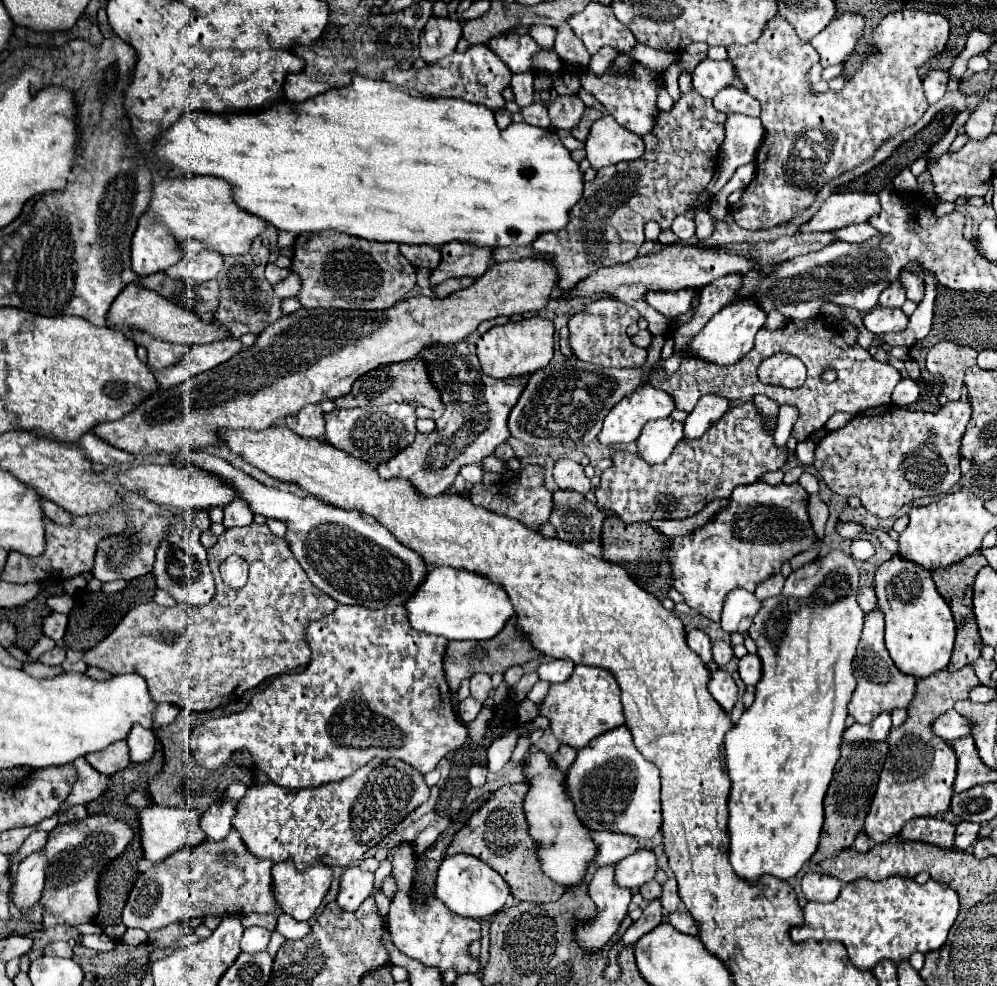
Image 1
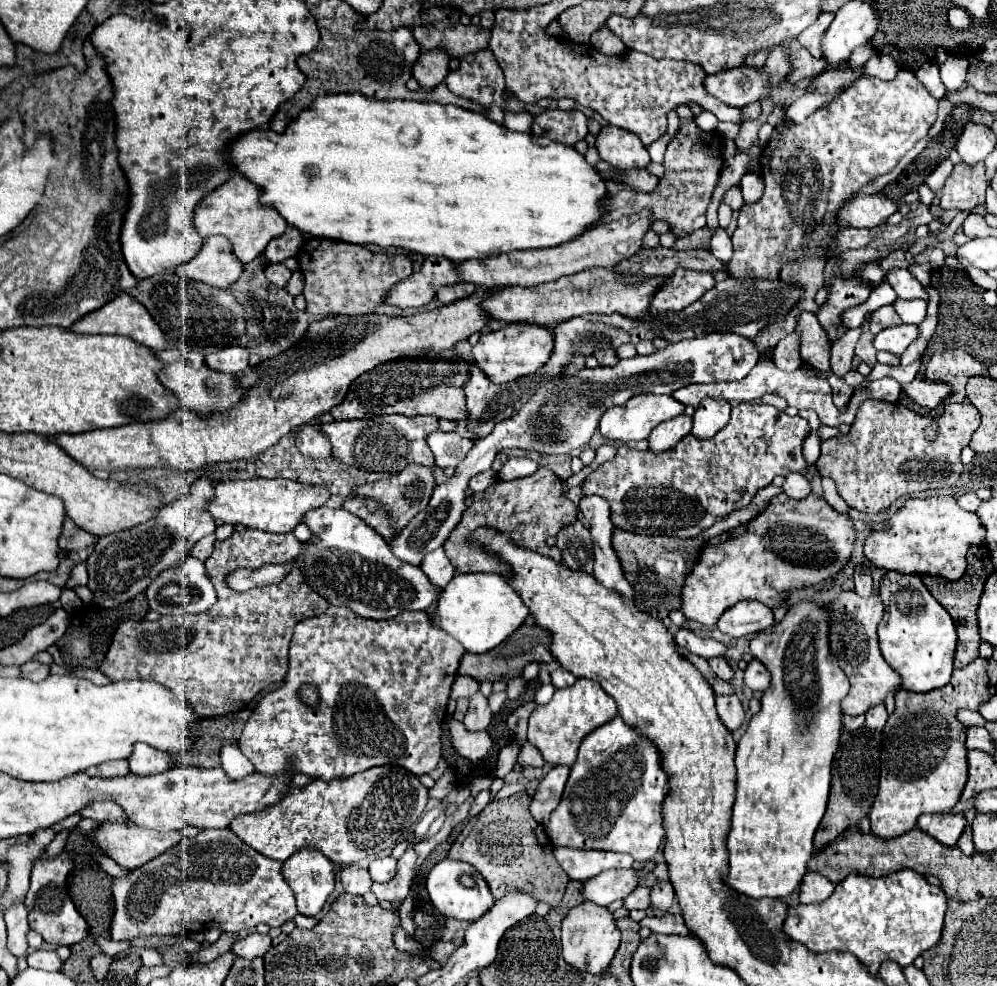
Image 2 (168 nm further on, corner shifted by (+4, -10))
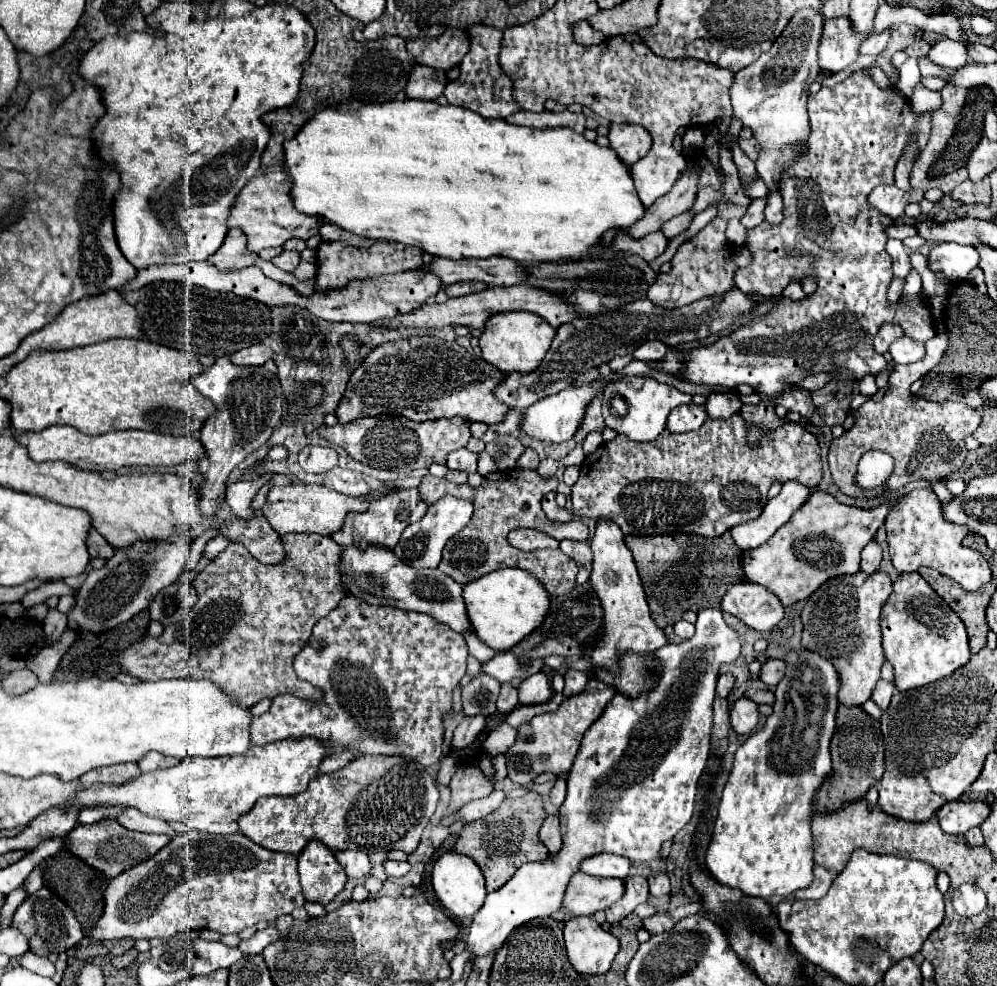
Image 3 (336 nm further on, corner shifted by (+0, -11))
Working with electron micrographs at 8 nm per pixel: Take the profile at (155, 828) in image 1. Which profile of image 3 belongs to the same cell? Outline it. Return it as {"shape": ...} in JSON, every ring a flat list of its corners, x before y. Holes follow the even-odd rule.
{"shape":[[101,819,93,825,77,825,71,831,71,835,67,835,67,839,71,843,71,851,77,857,87,861,91,867,97,867,99,871,103,871,107,877,115,877,125,869,131,869,141,861,147,861,171,841,169,835,147,835,147,833,129,831,119,823,109,823,109,819]]}

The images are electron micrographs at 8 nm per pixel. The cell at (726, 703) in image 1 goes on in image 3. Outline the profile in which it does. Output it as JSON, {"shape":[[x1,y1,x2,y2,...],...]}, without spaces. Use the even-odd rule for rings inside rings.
{"shape":[[737,699,729,711,729,721,731,721,731,729,735,733,751,733,755,729,755,725,759,723,759,711,757,711,757,703,753,703,751,699]]}

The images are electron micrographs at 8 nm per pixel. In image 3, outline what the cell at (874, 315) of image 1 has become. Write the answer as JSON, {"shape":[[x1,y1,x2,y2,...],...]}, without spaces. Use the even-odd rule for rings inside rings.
{"shape":[[905,335,905,337,895,339,895,341,891,343,889,353,891,353,891,357,893,357,895,363,907,365,907,363,915,363,915,361,923,359,923,355,925,355,925,345,923,345,921,341,915,341,915,339,911,339,911,337]]}

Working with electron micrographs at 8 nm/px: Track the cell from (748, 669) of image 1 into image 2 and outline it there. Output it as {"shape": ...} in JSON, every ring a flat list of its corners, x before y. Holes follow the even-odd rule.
{"shape":[[753,658,753,662,749,662,749,666,747,666,747,670,745,670,745,684,747,684,753,692,763,692,763,690,769,686,769,682,771,682,769,670,767,670,761,662,757,662,757,660]]}

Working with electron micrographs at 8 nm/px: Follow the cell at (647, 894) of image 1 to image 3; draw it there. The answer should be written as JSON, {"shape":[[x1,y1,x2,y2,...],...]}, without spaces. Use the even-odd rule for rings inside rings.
{"shape":[[631,875,625,879,625,895,621,897,621,901,617,901,615,905,611,905,605,913,607,913,607,921,609,923,619,923,623,917,627,917,631,911,635,911,637,905,647,903,649,897,649,885,645,877,639,875]]}

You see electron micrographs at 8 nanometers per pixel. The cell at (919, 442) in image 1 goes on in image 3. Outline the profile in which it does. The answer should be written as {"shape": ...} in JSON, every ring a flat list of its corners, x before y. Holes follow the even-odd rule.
{"shape":[[947,333,929,339,927,353,921,361,913,365,897,365,889,377,889,385,895,385,891,391,883,395,881,401,867,401,855,413,855,423,849,431,845,431,839,439,831,441,827,461,831,469,831,477,835,485,851,499,877,499,879,493,899,491,913,481,943,481,949,479,955,471,961,469,967,449,965,437,969,437,981,423,981,413,965,403,957,401,943,401,943,403,929,403,915,397,909,387,921,379,923,371,933,369,941,355,947,349],[869,449,881,449,895,459,893,475,881,485,871,491,857,487,855,473,859,457]]}

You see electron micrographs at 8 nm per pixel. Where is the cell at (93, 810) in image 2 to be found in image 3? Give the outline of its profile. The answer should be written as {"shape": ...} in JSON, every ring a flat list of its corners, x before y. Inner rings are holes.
{"shape":[[123,809,117,817,117,823,121,823,123,827,131,829,131,831,141,831,141,833,167,833,171,837,175,837,177,833,169,827,169,823,161,821,161,819,153,819,147,815,141,815,135,809]]}

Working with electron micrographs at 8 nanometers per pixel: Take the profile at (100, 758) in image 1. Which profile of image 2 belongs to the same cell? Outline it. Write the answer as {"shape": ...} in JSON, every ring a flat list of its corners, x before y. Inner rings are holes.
{"shape":[[111,760,111,762,105,762,105,764,85,770,85,774,99,776,99,778,115,778,115,776,129,774,129,766,127,766,127,760]]}

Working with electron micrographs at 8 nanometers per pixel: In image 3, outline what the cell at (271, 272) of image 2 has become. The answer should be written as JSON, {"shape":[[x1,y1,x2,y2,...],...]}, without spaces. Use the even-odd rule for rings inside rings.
{"shape":[[283,251,281,255,273,257,273,263,283,271,293,273,297,269,297,265,299,265,299,253,297,251]]}

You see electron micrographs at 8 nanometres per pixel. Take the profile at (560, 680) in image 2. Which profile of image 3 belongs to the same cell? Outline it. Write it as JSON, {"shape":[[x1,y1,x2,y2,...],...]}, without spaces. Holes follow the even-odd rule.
{"shape":[[569,669,569,671,565,673,565,689,563,689,563,695,569,697,569,695,573,695,573,693,575,693,575,695,581,693,581,691,585,689,587,681,589,681,589,677,587,677,583,671]]}

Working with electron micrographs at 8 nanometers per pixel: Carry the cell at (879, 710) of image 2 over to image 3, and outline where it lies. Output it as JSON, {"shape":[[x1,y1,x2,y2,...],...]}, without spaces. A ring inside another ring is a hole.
{"shape":[[881,679,881,681,877,683,877,687,875,687,871,699,877,703,877,707,879,707,881,711,887,711,893,693,895,693,895,685,893,685,893,683,887,683,887,681]]}

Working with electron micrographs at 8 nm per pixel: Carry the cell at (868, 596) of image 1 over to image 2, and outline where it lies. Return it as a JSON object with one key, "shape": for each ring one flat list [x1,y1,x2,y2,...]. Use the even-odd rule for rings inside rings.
{"shape":[[867,564,855,566,853,578,855,578,855,592,857,592,859,596,867,598,867,596,873,594,873,576,871,576,871,566,867,566]]}

